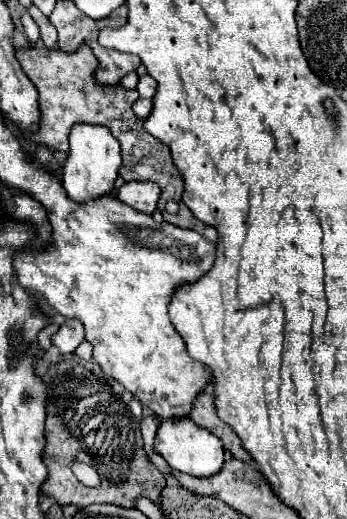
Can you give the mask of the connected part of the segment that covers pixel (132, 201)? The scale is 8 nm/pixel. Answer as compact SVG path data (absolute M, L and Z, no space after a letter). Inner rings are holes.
M130 181L118 189L118 197L136 211L152 215L160 197L160 187L150 181Z

